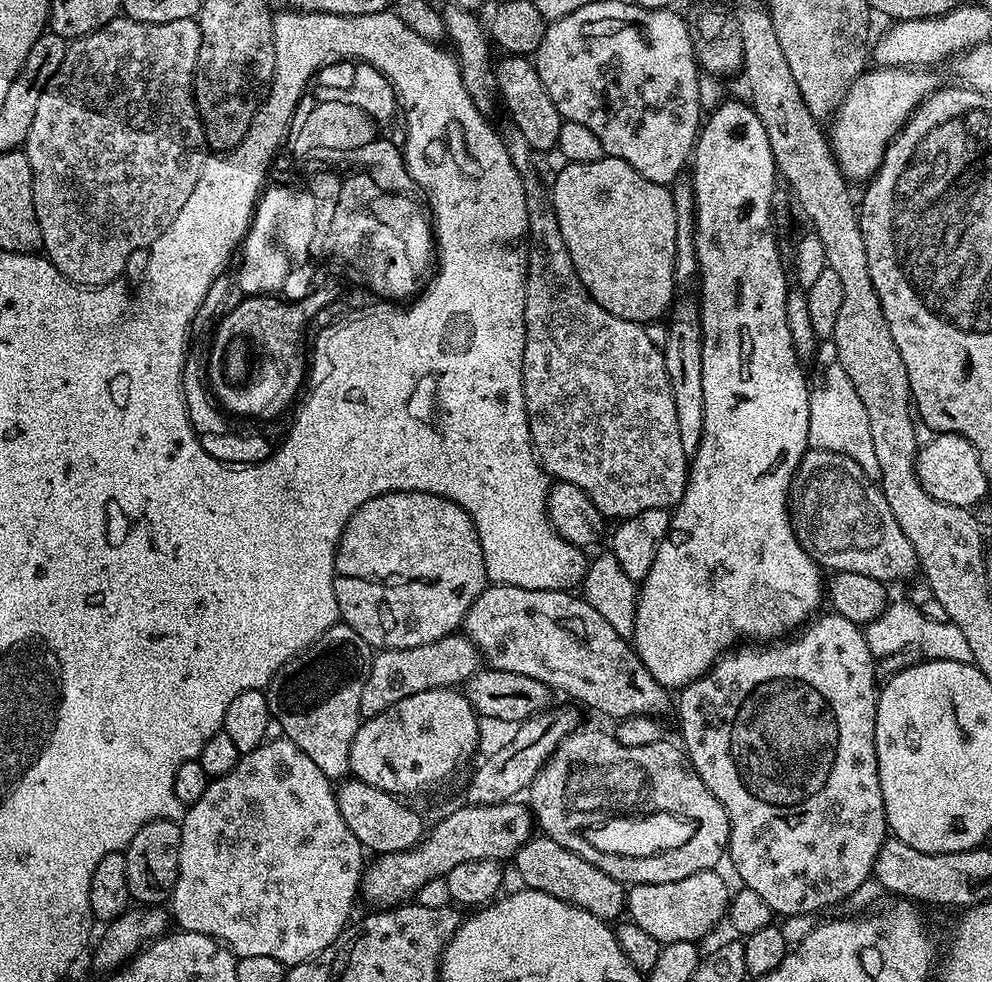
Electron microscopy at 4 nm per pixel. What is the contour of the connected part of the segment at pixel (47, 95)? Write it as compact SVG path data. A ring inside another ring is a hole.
M121 14L106 22L106 26L71 41L66 50L66 58L62 58L62 66L58 66L54 78L46 82L46 90L42 90L42 98L38 98L38 110L34 110L34 122L30 125L28 141L24 143L22 150L28 155L32 171L34 210L38 226L42 230L46 259L60 271L61 276L71 280L73 284L85 288L101 288L104 284L119 281L124 274L126 258L130 258L134 250L151 249L162 230L166 230L166 226L174 222L174 217L178 215L178 210L182 210L186 198L190 198L194 186L198 186L202 166L210 155L204 138L204 124L196 109L194 91L199 45L200 25L195 19L151 24L138 22Z

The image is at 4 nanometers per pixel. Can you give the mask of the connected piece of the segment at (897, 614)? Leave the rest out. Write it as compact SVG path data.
M896 600L889 603L882 610L877 620L871 620L863 625L866 646L870 646L873 657L892 656L903 648L920 648L920 656L929 660L949 660L950 662L972 663L972 651L966 642L966 634L958 630L948 620L932 621L926 614L920 612L919 607L908 600Z

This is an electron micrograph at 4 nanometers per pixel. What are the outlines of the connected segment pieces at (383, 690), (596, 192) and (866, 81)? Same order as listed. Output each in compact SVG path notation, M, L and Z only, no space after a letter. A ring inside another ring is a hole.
M463 634L444 636L438 642L430 642L426 646L385 648L377 651L372 657L366 686L362 686L361 717L382 714L382 710L390 710L394 702L402 702L402 698L410 698L414 694L422 694L435 688L462 686L481 667L480 651Z
M603 156L598 162L586 162L585 164L565 163L564 169L556 176L556 181L551 181L550 195L552 205L558 218L558 226L562 230L562 238L566 238L566 246L570 250L570 258L576 267L576 273L580 275L580 281L586 286L589 296L598 301L610 314L618 318L635 320L637 322L647 322L649 320L661 319L671 309L674 303L672 288L677 287L674 274L674 262L676 261L676 247L674 238L676 237L676 215L674 214L674 202L671 191L665 185L658 182L650 182L650 178L642 178L634 166L622 162L613 156Z
M872 66L852 81L831 117L830 145L836 165L849 181L867 182L876 175L890 141L904 127L922 101L936 91L935 71L928 68L882 68Z

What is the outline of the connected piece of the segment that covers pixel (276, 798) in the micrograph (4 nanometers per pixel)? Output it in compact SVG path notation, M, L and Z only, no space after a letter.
M287 738L279 739L269 739L252 752L243 753L234 770L225 776L215 777L209 783L206 794L202 794L202 798L198 798L198 802L194 802L185 811L179 821L178 878L172 891L170 916L175 923L176 920L180 923L177 925L183 931L206 934L232 949L237 957L257 955L274 958L282 965L291 966L313 960L322 950L326 950L326 946L335 942L342 929L348 927L353 919L352 907L358 901L360 878L366 867L366 849L360 845L358 838L354 838L354 834L350 834L350 826L342 822L342 814L338 814L336 793L326 774L322 774L322 770L318 770L318 766L314 766L314 762L310 762L310 758L306 758L298 746L291 744Z

